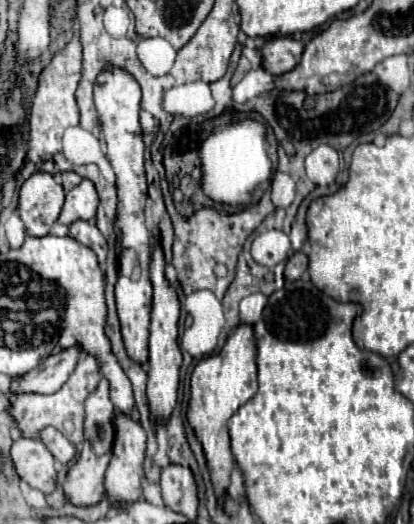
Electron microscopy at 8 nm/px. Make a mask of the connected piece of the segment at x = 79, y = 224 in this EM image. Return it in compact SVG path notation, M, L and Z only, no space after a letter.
M74 221L74 223L70 225L70 235L72 235L76 241L80 241L82 245L90 247L90 249L98 255L100 265L104 265L108 245L106 245L106 239L102 237L102 233L98 231L96 225L92 225L92 223L88 223L88 221Z

